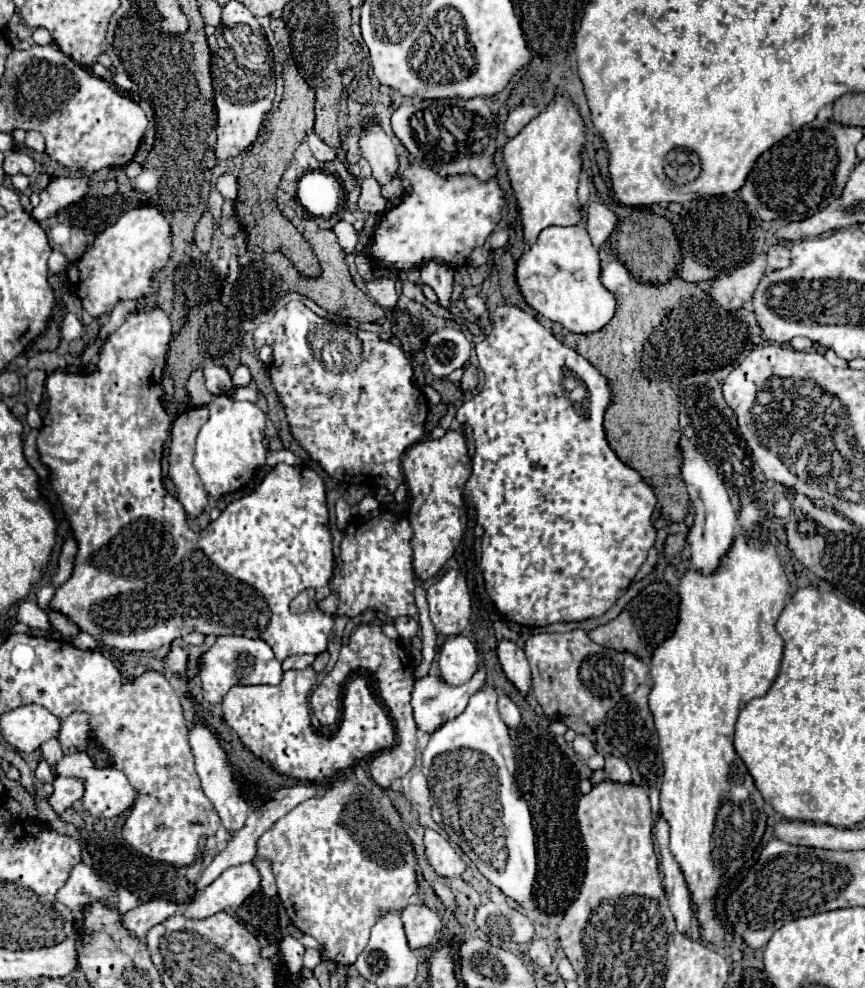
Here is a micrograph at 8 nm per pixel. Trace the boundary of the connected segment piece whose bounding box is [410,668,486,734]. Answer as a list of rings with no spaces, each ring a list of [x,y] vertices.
[[[480,668],[480,670],[472,676],[470,682],[460,684],[460,686],[448,686],[448,684],[446,684],[440,676],[436,676],[436,674],[428,674],[428,676],[424,676],[424,678],[418,678],[418,680],[414,682],[414,690],[412,690],[412,698],[410,698],[412,710],[414,710],[414,720],[416,720],[418,730],[432,734],[432,732],[438,730],[444,722],[448,722],[448,720],[456,718],[458,714],[462,714],[464,708],[466,708],[466,704],[468,704],[468,700],[470,700],[470,696],[472,696],[476,690],[480,690],[480,688],[484,686],[484,682],[486,682],[486,672],[484,672],[484,668]]]

